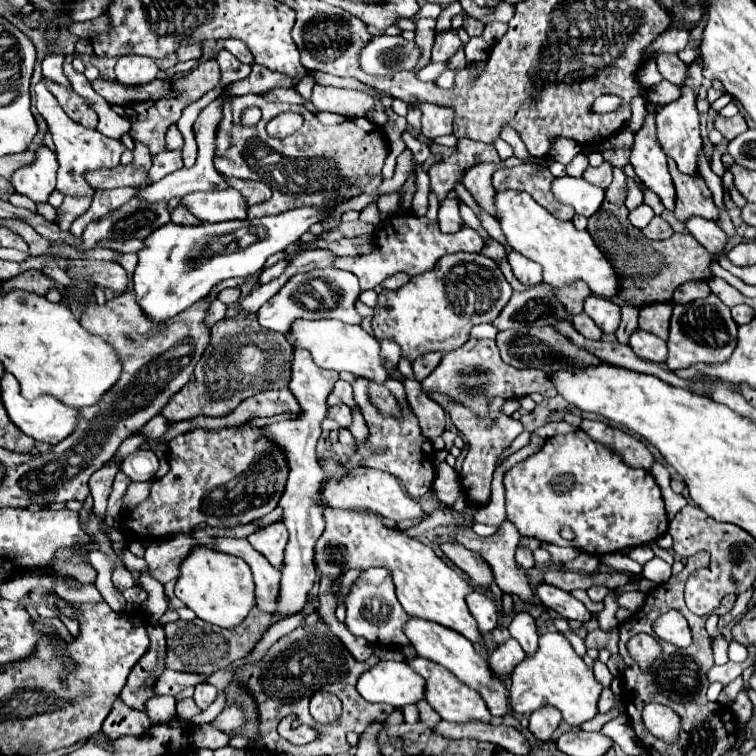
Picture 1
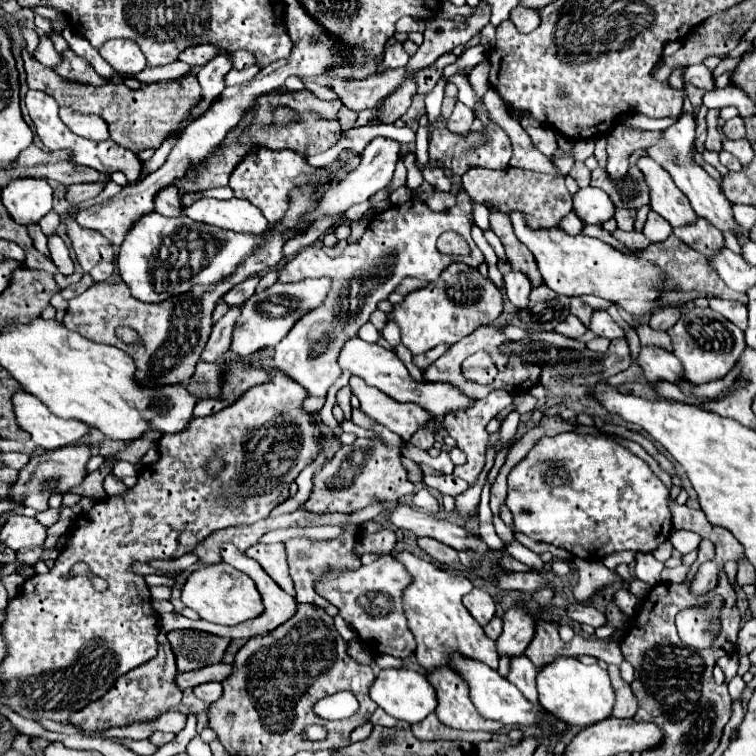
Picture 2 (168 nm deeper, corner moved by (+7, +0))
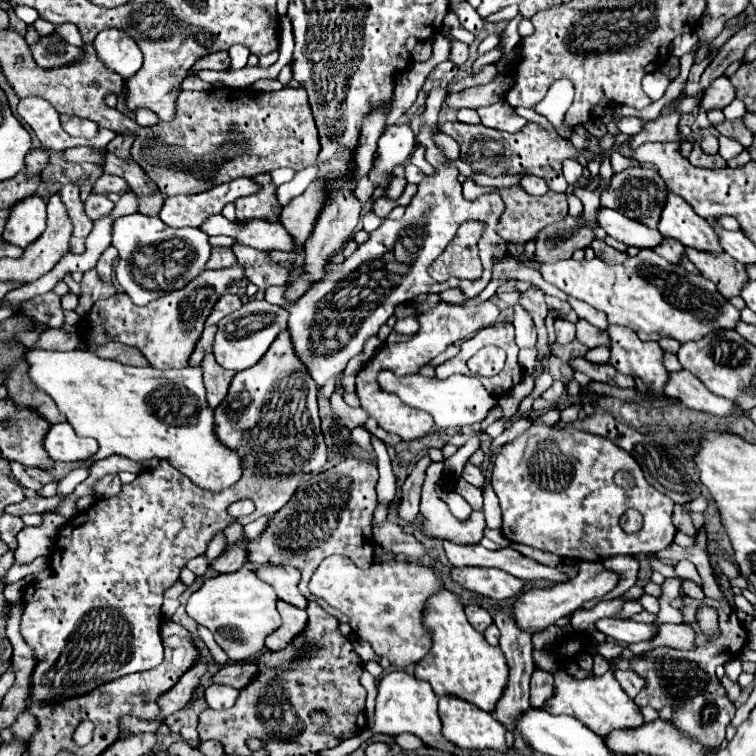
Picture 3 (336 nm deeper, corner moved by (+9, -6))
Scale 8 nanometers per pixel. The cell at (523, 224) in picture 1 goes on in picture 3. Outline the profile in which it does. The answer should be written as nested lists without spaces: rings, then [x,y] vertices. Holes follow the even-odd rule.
[[[642,249],[624,265],[608,265],[600,257],[590,261],[560,259],[556,263],[530,259],[528,263],[536,267],[548,283],[604,311],[610,323],[630,327],[644,341],[658,341],[660,337],[674,337],[680,343],[696,341],[716,329],[732,329],[740,319],[740,311],[718,293],[712,281],[702,275],[686,275],[686,269],[668,263],[650,249]]]

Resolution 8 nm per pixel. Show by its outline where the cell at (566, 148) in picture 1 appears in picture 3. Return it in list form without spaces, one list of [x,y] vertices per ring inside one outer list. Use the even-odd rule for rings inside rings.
[[[506,101],[488,105],[488,107],[478,107],[476,113],[480,115],[482,125],[500,129],[500,131],[508,131],[508,133],[518,133],[528,123],[524,117],[516,115],[516,109],[510,107]]]

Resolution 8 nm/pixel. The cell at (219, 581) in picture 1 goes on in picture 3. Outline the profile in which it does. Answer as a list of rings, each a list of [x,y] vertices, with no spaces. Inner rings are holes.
[[[248,567],[234,573],[220,573],[202,583],[186,603],[186,613],[200,625],[208,627],[216,643],[228,653],[232,661],[244,661],[256,657],[264,649],[264,637],[278,629],[280,615],[276,611],[274,589],[260,581]]]

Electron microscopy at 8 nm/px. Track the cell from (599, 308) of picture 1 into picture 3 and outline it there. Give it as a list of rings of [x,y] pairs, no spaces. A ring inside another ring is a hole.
[[[608,325],[610,337],[610,365],[620,373],[628,373],[636,379],[636,385],[656,395],[662,393],[668,381],[668,371],[662,365],[664,351],[656,341],[640,341],[628,327]]]

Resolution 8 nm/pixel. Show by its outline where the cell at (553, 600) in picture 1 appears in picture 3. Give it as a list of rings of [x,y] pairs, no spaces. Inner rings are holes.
[[[600,619],[594,627],[618,643],[636,643],[654,637],[654,629],[650,625],[636,623],[632,619]]]

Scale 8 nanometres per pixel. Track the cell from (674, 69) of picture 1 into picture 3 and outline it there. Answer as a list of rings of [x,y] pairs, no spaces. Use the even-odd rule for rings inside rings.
[[[718,77],[712,81],[712,85],[704,91],[702,97],[702,107],[706,111],[710,109],[724,109],[728,103],[734,101],[734,87],[730,85],[728,77]]]

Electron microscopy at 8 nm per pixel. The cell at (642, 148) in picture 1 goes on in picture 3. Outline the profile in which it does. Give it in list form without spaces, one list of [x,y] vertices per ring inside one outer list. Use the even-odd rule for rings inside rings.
[[[668,191],[668,201],[662,209],[658,229],[664,237],[672,237],[682,245],[710,253],[722,251],[718,237],[706,219],[696,215],[692,205],[688,205],[682,197],[676,197],[672,191]]]

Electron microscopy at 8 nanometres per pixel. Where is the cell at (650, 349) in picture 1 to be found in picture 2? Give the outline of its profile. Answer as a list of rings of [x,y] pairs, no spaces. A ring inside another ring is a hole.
[[[642,347],[638,365],[644,371],[644,377],[648,383],[656,381],[668,381],[668,383],[680,383],[686,381],[682,363],[668,351],[660,347]]]

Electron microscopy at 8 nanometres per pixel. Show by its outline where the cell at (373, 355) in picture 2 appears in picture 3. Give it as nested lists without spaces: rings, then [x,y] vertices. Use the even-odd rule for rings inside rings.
[[[380,371],[378,385],[384,391],[396,393],[400,397],[400,401],[404,401],[404,405],[430,413],[440,429],[478,423],[488,415],[488,411],[492,407],[498,405],[498,399],[494,395],[490,395],[476,377],[468,377],[468,375],[452,375],[444,381],[440,381],[440,379],[424,377],[420,373],[408,375],[408,377],[396,377],[392,371]]]

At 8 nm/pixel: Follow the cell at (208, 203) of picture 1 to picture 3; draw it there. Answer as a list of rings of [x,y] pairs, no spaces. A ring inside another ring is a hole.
[[[216,215],[216,217],[208,217],[208,221],[204,221],[200,229],[208,235],[228,235],[236,239],[236,243],[242,243],[260,251],[294,249],[294,241],[286,233],[286,229],[280,223],[268,223],[264,219],[228,221],[224,215]]]

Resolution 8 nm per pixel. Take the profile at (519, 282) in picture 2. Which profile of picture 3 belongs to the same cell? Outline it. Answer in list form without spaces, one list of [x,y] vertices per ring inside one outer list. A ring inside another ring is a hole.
[[[518,303],[514,305],[514,327],[516,327],[516,345],[518,347],[534,347],[536,343],[536,327],[532,325],[532,317]]]

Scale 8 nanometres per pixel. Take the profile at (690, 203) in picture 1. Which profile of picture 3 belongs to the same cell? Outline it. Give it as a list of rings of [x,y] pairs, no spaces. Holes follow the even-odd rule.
[[[686,247],[686,255],[700,269],[700,273],[718,287],[718,291],[726,299],[736,297],[742,285],[748,281],[744,265],[740,265],[734,257],[728,257],[728,253],[714,255],[714,253],[700,253],[698,249]]]

